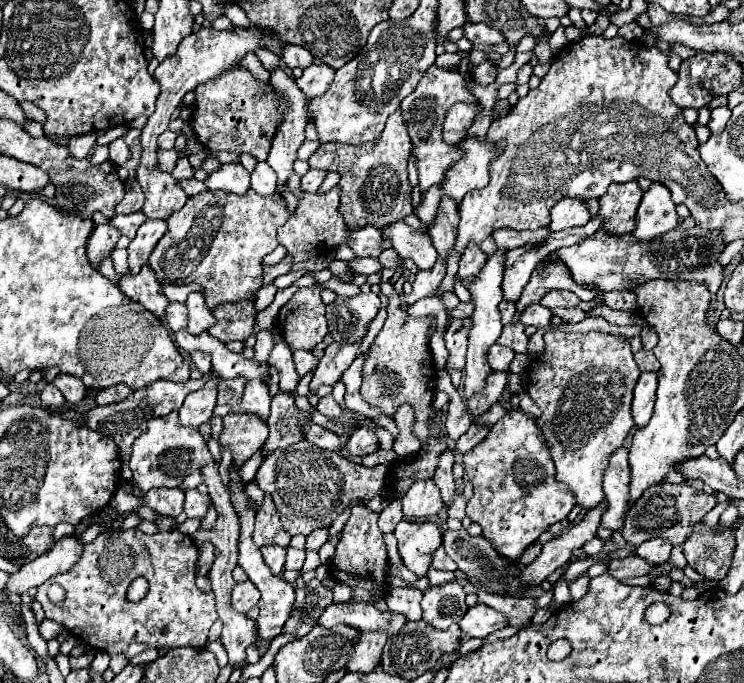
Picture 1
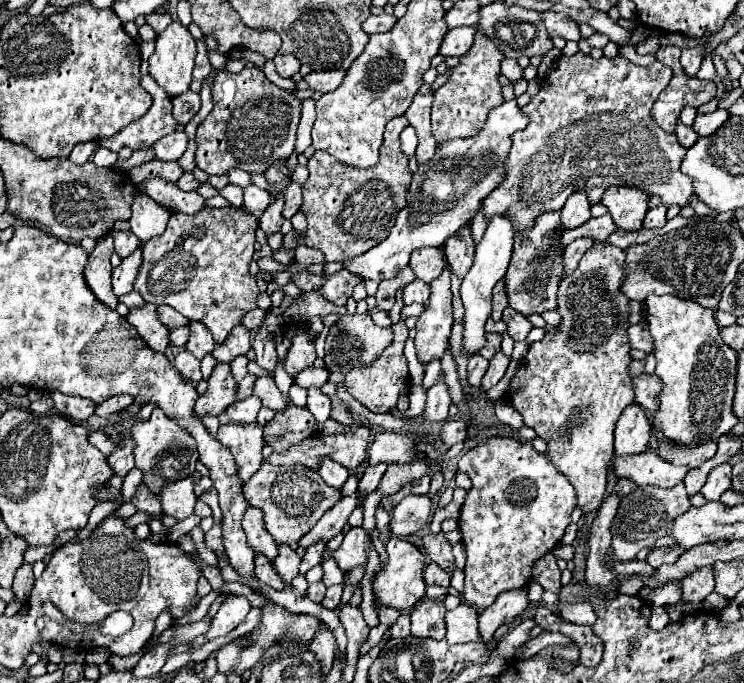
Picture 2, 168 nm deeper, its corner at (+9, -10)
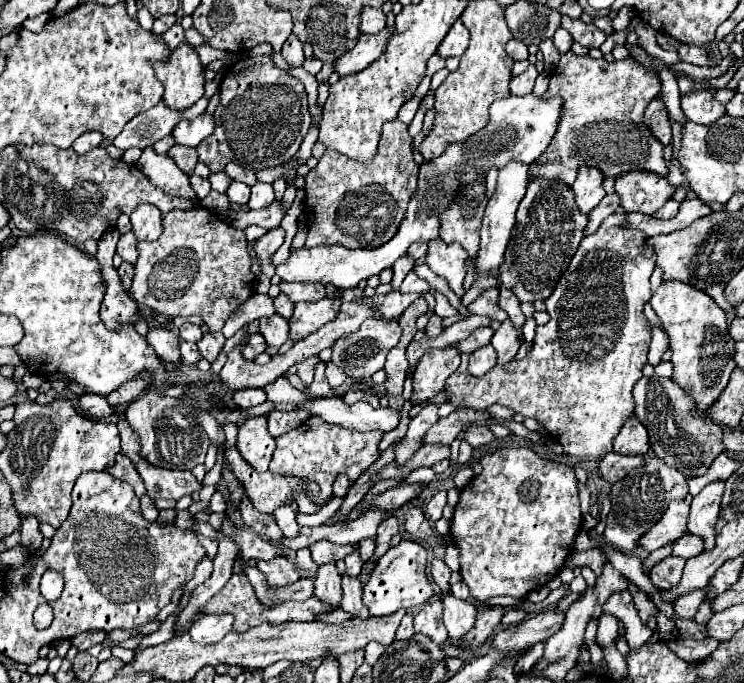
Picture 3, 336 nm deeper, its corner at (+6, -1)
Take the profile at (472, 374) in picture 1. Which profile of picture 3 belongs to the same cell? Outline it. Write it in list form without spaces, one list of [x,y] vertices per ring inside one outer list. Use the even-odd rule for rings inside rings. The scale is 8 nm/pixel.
[[[510,160],[498,174],[498,184],[496,184],[496,192],[490,198],[486,212],[484,212],[484,222],[482,222],[482,230],[480,230],[480,252],[478,252],[478,264],[476,268],[482,272],[488,272],[490,268],[500,268],[502,260],[504,260],[504,252],[512,234],[512,228],[516,224],[516,208],[520,204],[520,200],[526,194],[526,186],[528,186],[528,164],[518,162],[518,160]]]

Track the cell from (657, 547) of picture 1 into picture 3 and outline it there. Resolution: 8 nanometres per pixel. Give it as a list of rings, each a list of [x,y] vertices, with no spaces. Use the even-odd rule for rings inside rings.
[[[686,534],[674,542],[674,556],[692,558],[692,556],[698,556],[702,552],[704,552],[704,540],[698,536]]]

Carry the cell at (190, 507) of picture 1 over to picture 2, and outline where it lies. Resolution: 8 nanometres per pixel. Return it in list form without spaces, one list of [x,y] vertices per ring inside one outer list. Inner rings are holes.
[[[191,477],[171,483],[157,497],[163,503],[163,511],[167,515],[173,515],[177,521],[183,521],[189,515],[193,515],[193,507],[195,507],[197,497],[193,493],[193,479]]]

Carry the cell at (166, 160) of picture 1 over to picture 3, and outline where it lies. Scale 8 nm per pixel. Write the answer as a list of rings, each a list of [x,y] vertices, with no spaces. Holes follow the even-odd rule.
[[[172,146],[172,150],[168,152],[168,156],[172,156],[174,158],[174,162],[186,172],[186,174],[190,174],[192,170],[194,170],[194,166],[196,166],[196,162],[198,162],[198,152],[196,152],[196,148],[190,148],[190,146]]]

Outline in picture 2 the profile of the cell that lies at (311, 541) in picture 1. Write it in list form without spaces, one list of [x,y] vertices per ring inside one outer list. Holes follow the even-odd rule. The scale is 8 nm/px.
[[[357,495],[343,497],[339,503],[335,503],[335,507],[331,507],[331,511],[327,511],[319,519],[319,523],[303,539],[299,539],[299,547],[307,549],[317,541],[333,539],[337,533],[341,533],[343,525],[347,523],[347,519],[355,507],[357,507]]]

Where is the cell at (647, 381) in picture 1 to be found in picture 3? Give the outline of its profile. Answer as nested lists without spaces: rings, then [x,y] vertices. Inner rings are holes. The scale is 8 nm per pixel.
[[[636,416],[628,418],[628,422],[622,426],[618,436],[614,438],[614,452],[624,454],[624,456],[634,456],[634,454],[646,454],[650,450],[648,434],[646,428],[638,422]]]

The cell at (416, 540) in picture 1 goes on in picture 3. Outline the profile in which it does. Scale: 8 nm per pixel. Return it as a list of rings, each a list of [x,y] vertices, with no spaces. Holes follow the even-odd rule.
[[[402,540],[390,548],[374,566],[370,580],[364,584],[364,602],[370,616],[388,616],[400,608],[420,606],[434,596],[434,588],[426,576],[426,548],[422,544]]]

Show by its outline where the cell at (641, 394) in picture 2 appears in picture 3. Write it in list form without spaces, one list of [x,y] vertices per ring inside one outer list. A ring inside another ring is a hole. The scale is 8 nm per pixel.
[[[640,378],[634,386],[636,410],[634,416],[646,426],[650,436],[650,448],[668,466],[686,474],[686,478],[704,476],[722,448],[722,428],[708,418],[694,414],[694,400],[670,378]]]

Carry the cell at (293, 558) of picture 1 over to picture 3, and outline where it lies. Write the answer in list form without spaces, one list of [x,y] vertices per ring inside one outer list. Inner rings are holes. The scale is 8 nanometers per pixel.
[[[278,506],[278,510],[274,510],[274,518],[280,526],[280,530],[284,532],[284,536],[294,538],[298,534],[298,522],[296,522],[296,512],[290,506]]]

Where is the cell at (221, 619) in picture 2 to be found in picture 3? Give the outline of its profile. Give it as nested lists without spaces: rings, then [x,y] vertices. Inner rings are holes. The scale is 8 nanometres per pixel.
[[[220,614],[220,616],[200,616],[194,626],[190,628],[190,638],[198,644],[216,644],[232,630],[234,616]]]

